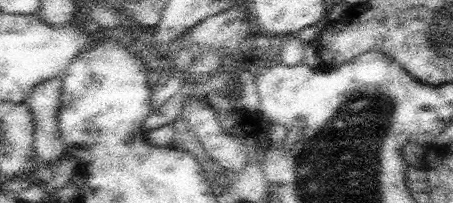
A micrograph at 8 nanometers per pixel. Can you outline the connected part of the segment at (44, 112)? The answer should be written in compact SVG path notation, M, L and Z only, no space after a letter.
M62 76L52 77L36 86L25 104L34 117L35 167L39 167L66 154L59 129Z

